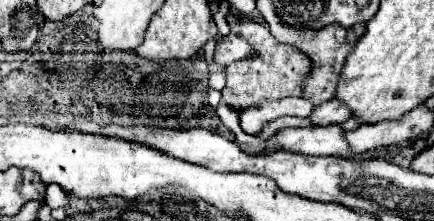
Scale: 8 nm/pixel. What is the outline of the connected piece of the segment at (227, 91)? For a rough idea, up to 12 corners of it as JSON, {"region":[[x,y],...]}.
{"region":[[230,24],[254,56],[226,66],[222,100],[242,110],[292,96],[312,60],[264,24]]}

